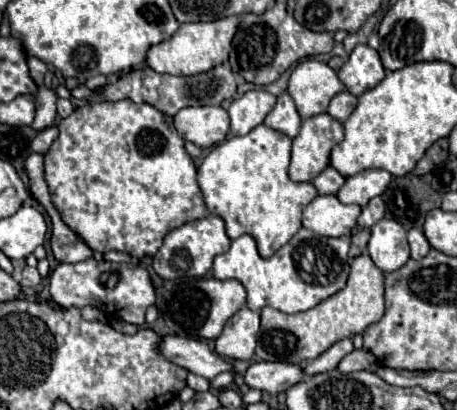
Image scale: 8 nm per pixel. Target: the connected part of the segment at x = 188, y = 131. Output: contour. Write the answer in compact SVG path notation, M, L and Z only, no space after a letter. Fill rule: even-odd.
M221 106L183 108L175 114L179 136L199 148L211 148L229 134L229 116Z

